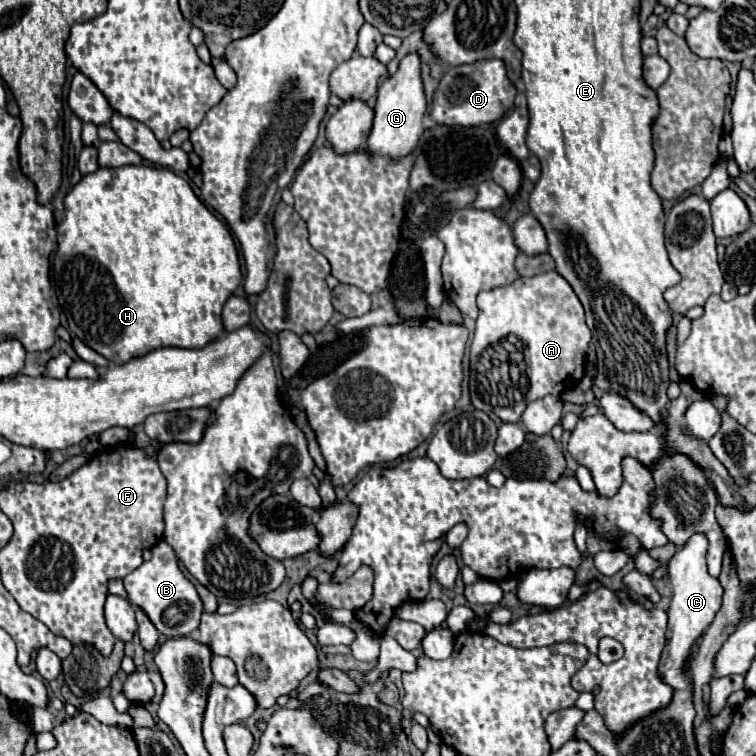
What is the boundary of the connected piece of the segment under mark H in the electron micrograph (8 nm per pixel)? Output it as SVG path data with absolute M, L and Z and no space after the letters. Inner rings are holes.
M121 166L121 168L99 168L97 172L83 176L81 182L65 196L65 220L57 226L57 244L59 248L53 260L53 286L59 296L61 310L67 316L69 330L83 344L87 344L107 360L125 364L129 362L129 358L139 358L141 354L153 352L161 346L201 348L225 332L221 320L223 306L243 280L239 254L227 226L203 206L203 202L193 194L191 186L173 170L155 168L155 166Z

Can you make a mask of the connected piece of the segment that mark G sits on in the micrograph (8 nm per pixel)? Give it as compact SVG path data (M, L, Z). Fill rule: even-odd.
M411 52L401 58L399 68L393 76L385 78L379 86L377 104L375 104L375 118L373 118L373 130L367 140L367 148L373 154L385 154L385 156L405 156L411 154L417 146L419 136L423 134L423 116L427 112L427 98L423 90L421 80L421 56L417 52Z

